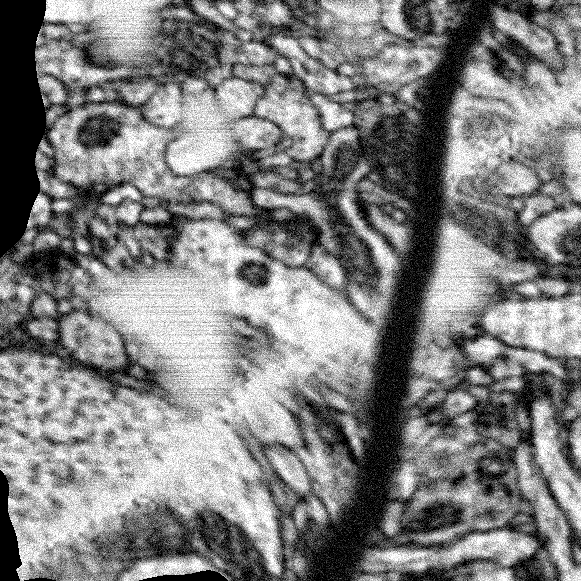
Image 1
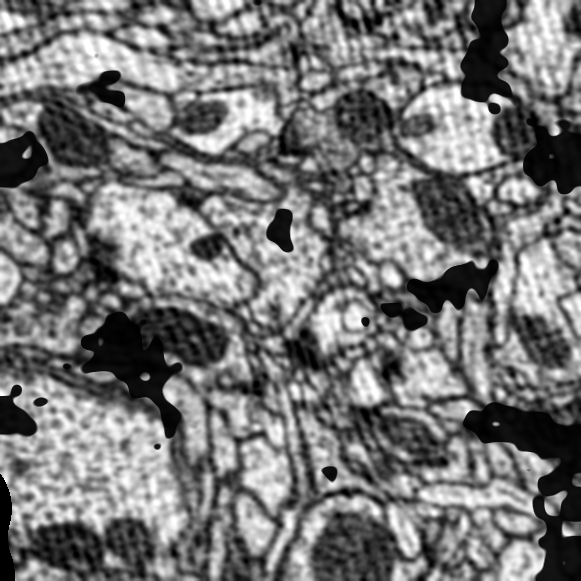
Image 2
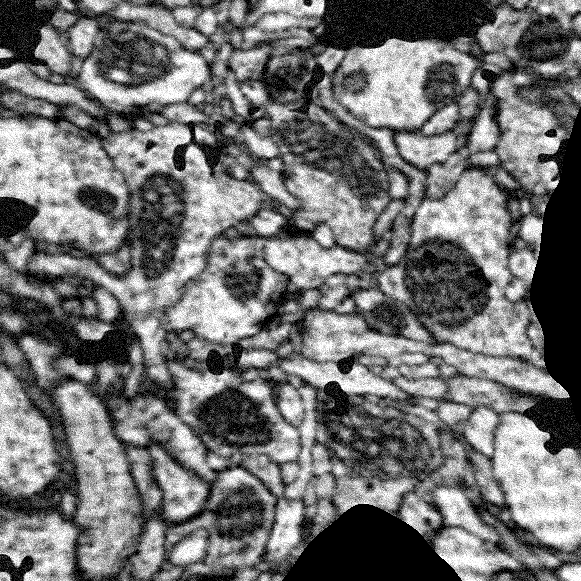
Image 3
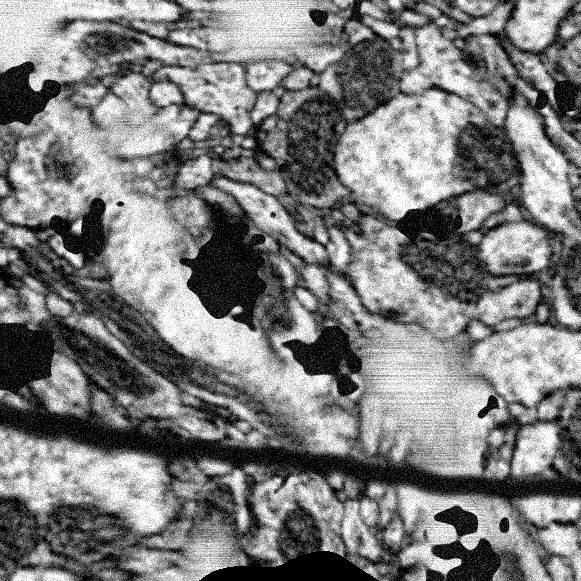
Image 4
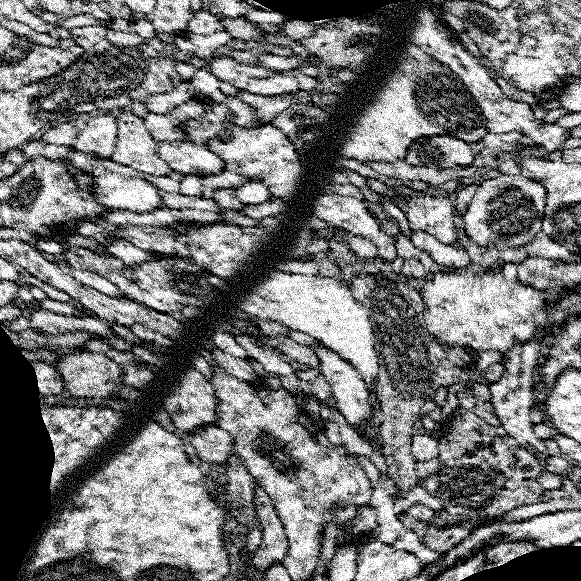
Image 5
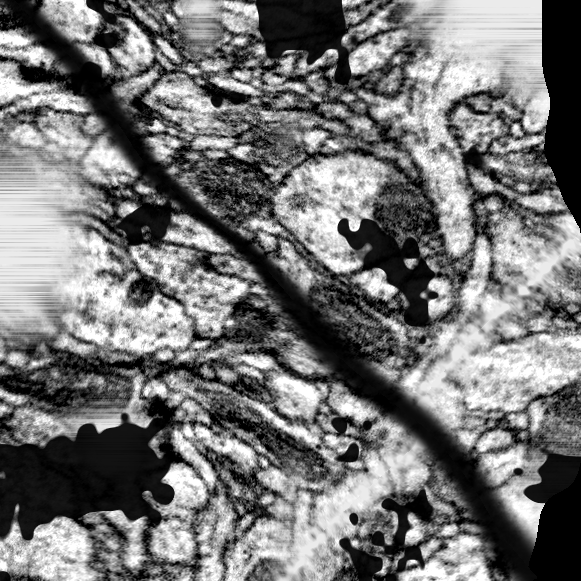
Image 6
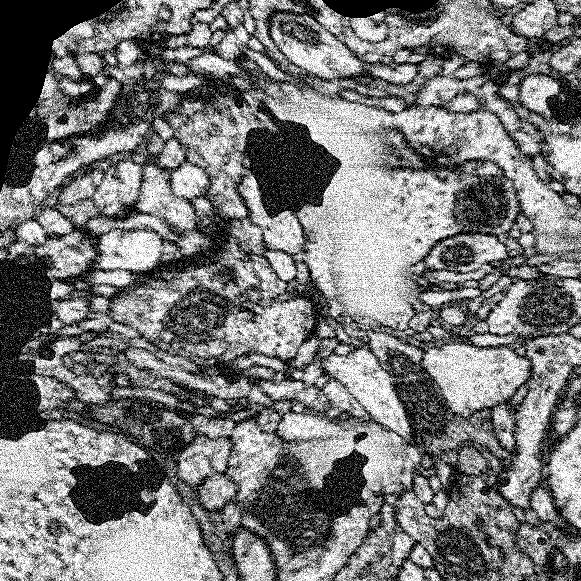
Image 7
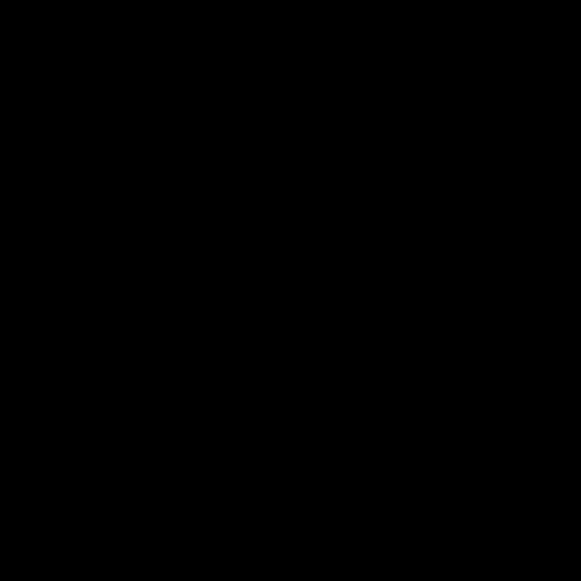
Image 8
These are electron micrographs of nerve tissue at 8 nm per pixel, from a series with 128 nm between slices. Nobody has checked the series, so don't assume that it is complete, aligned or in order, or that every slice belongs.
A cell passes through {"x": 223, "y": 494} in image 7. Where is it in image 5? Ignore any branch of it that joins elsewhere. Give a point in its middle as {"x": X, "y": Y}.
{"x": 213, "y": 444}

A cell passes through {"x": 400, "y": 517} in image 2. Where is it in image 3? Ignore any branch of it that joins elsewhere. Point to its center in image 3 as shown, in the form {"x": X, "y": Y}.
{"x": 285, "y": 537}

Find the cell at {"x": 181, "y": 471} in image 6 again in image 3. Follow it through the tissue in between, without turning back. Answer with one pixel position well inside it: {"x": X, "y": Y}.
{"x": 186, "y": 497}

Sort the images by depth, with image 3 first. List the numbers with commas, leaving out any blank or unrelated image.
3, 2, 6, 4, 1, 5, 7

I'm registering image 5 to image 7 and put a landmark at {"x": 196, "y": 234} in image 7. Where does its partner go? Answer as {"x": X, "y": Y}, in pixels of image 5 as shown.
{"x": 176, "y": 199}

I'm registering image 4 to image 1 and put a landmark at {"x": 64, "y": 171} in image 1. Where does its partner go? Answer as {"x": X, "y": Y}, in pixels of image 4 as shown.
{"x": 23, "y": 210}

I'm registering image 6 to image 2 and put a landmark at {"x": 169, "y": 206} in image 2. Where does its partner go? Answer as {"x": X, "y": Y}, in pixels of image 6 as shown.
{"x": 97, "y": 243}

